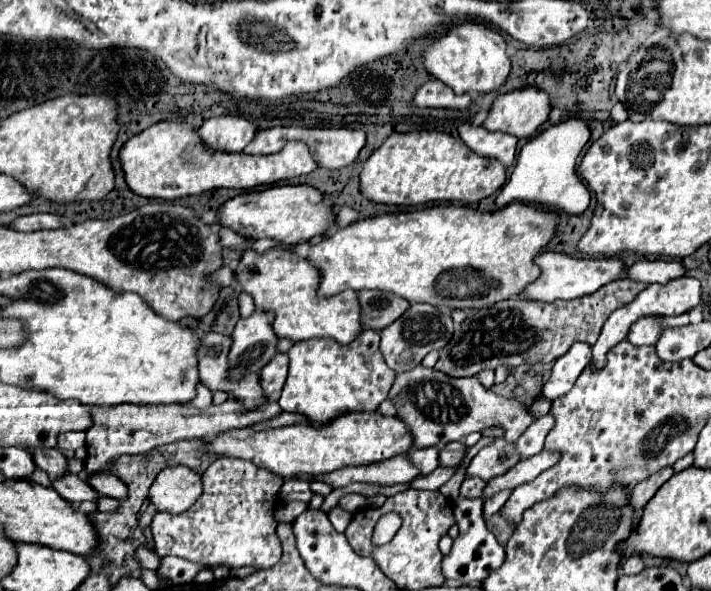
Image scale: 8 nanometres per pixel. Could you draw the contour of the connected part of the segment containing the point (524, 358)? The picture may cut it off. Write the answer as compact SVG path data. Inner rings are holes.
M617 279L611 281L607 285L603 285L601 289L597 289L591 295L583 295L577 299L557 299L553 303L539 303L539 301L525 301L519 297L507 299L507 301L499 301L491 307L491 313L485 313L483 317L469 317L461 323L461 327L453 333L451 341L439 351L439 361L435 365L435 369L447 373L449 377L473 377L483 369L497 369L501 365L505 367L515 367L521 363L533 365L533 363L551 363L555 359L559 359L563 353L567 353L567 349L575 343L575 341L585 341L589 345L593 345L601 333L601 327L605 323L605 319L619 307L627 305L627 301L631 301L631 297L635 297L635 293L639 293L639 289L643 289L645 285L639 285L635 281L625 281L625 279Z

